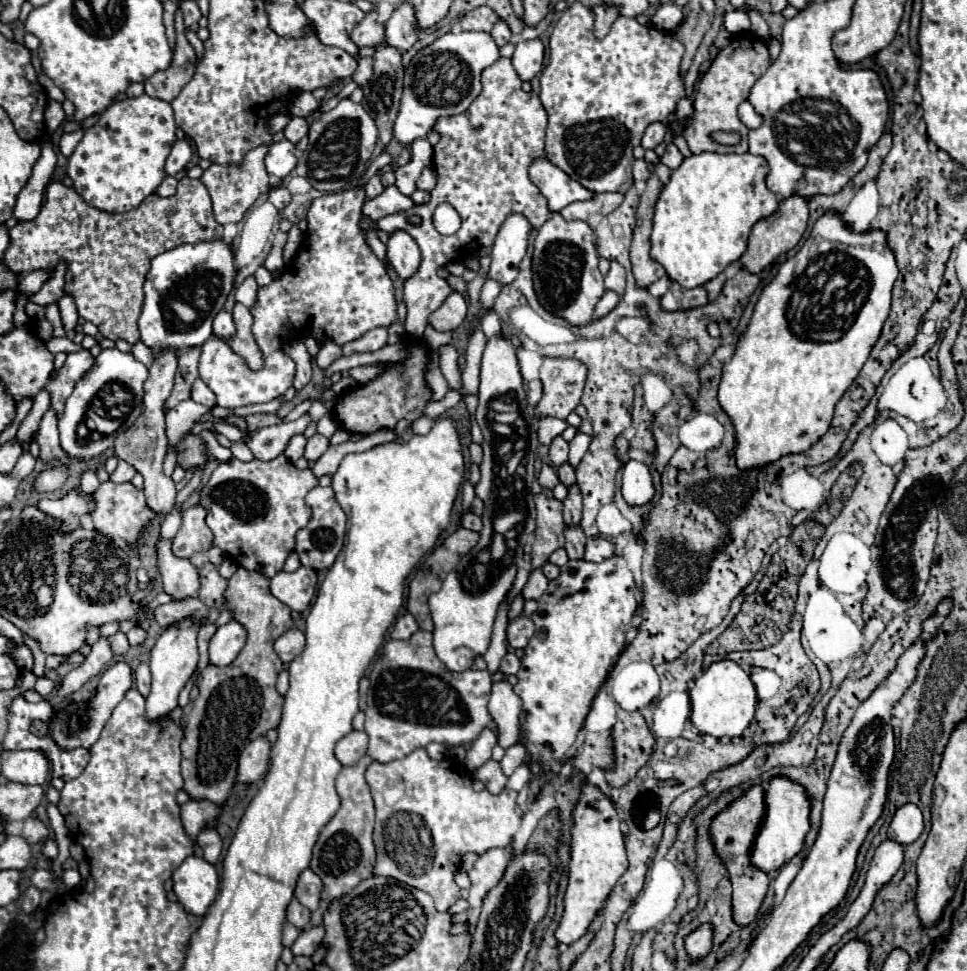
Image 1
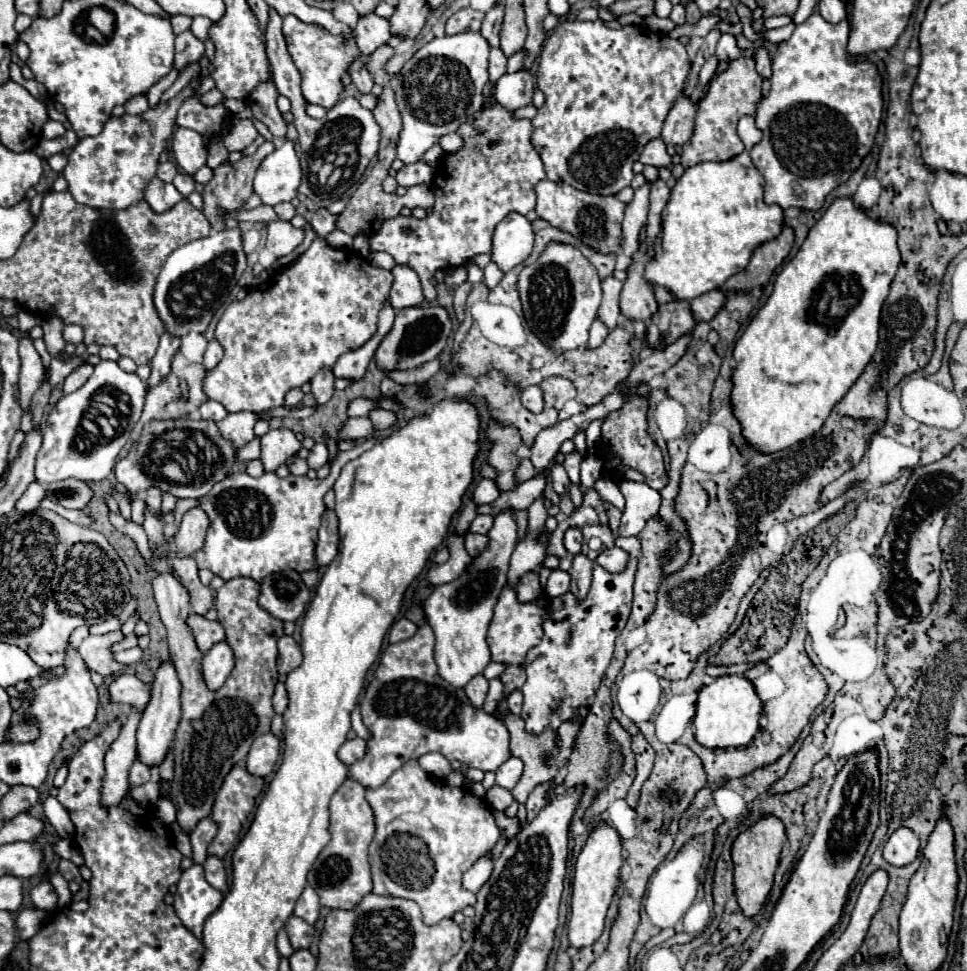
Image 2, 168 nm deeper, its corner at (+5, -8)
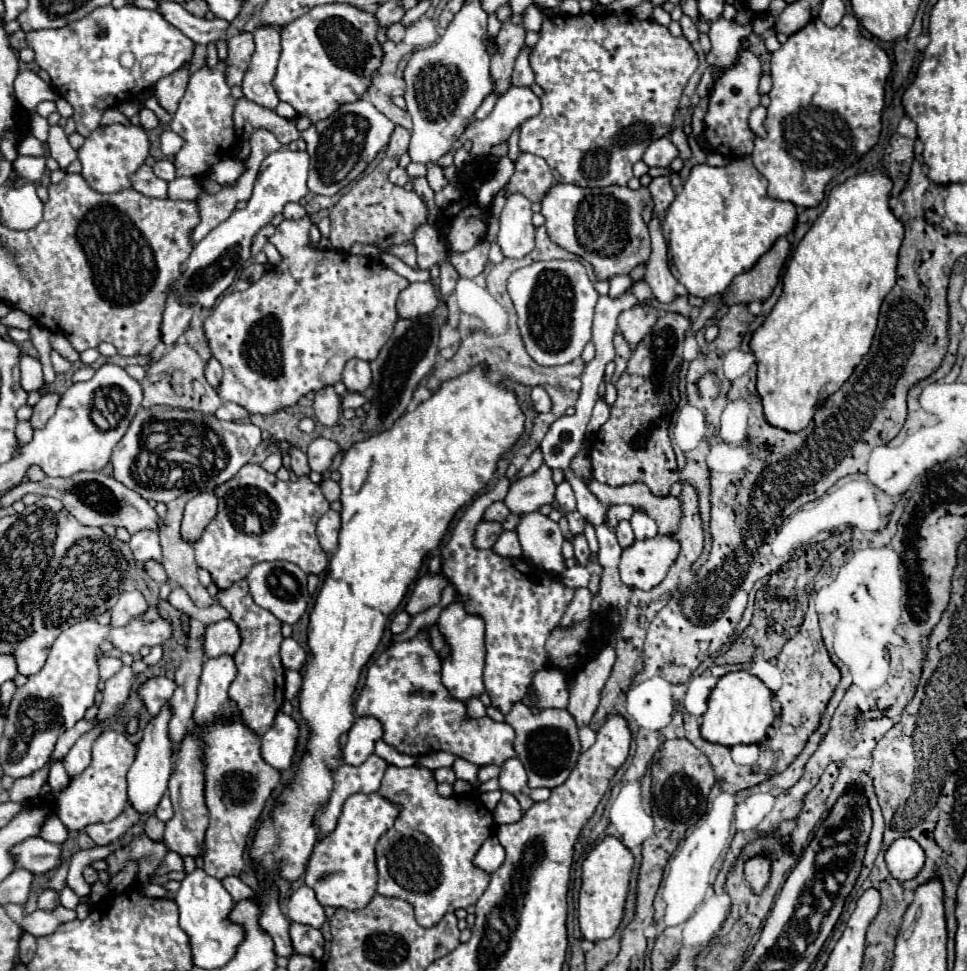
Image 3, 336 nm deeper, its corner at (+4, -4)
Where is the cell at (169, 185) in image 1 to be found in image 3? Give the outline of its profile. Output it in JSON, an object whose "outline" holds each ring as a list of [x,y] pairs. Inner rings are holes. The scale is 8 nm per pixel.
{"outline":[[[142,164],[136,172],[134,178],[130,178],[132,188],[148,198],[166,198],[166,190],[168,190],[168,182],[160,180],[152,168],[148,164]]]}

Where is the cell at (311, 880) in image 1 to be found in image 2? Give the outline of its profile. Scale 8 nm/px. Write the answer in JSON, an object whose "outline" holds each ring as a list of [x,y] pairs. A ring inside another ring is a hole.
{"outline":[[[305,886],[303,894],[299,896],[297,904],[295,904],[295,916],[303,918],[305,922],[309,924],[315,924],[315,920],[319,918],[319,898],[317,898],[317,892],[311,888],[311,886]]]}

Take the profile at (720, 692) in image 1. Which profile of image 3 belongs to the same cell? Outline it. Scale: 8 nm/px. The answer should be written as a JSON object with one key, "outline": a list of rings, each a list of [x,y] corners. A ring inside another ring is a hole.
{"outline":[[[738,670],[722,676],[708,698],[708,710],[702,716],[702,736],[708,742],[736,746],[736,744],[760,744],[766,738],[768,726],[778,716],[778,704],[770,688],[750,672]]]}

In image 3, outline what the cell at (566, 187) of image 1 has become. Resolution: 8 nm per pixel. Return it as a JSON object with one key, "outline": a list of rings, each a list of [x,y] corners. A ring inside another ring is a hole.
{"outline":[[[556,184],[544,196],[540,212],[546,218],[544,226],[554,244],[592,264],[596,280],[610,280],[630,274],[650,258],[648,224],[642,220],[642,210],[650,198],[646,186],[630,190],[622,186],[580,188],[576,184]]]}

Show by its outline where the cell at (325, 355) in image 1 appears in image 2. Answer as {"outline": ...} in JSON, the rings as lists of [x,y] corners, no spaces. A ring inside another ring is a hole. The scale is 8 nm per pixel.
{"outline":[[[319,370],[311,378],[311,390],[313,390],[317,404],[325,404],[333,396],[333,380],[335,376],[331,370]]]}

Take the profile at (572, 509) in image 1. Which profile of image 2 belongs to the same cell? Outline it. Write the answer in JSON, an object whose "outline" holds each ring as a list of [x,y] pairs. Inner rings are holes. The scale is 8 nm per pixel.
{"outline":[[[569,528],[565,532],[565,548],[569,554],[579,554],[581,552],[581,542],[583,542],[583,536],[581,536],[581,530],[579,528]]]}

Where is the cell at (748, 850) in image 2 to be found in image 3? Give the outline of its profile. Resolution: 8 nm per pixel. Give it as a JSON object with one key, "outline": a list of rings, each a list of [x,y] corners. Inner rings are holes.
{"outline":[[[756,856],[756,858],[748,860],[744,866],[744,874],[746,874],[746,880],[750,882],[752,890],[756,894],[760,894],[766,888],[768,878],[770,878],[770,860],[764,856]]]}

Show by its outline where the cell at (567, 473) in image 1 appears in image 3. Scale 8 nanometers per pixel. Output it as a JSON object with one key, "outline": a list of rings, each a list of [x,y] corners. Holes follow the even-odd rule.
{"outline":[[[572,512],[572,514],[568,514],[566,518],[568,518],[568,524],[570,524],[572,536],[584,534],[584,518],[582,518],[578,512]]]}

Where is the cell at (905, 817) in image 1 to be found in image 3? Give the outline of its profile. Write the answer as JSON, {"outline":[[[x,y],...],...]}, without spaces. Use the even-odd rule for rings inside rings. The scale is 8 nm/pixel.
{"outline":[[[898,838],[886,852],[886,864],[890,874],[900,880],[912,880],[924,866],[924,850],[912,838]]]}

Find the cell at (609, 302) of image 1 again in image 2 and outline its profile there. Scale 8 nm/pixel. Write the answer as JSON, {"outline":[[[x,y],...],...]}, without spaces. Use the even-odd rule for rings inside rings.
{"outline":[[[595,318],[595,322],[593,322],[593,326],[591,326],[591,330],[589,330],[589,342],[587,342],[587,346],[589,348],[597,348],[597,346],[601,346],[601,342],[605,340],[605,336],[607,336],[607,326],[599,320],[599,318]]]}

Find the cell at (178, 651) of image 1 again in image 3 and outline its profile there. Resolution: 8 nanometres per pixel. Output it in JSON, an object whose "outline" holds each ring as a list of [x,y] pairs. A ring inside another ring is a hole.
{"outline":[[[162,708],[162,712],[146,726],[144,736],[138,744],[138,754],[136,760],[128,772],[128,802],[130,806],[144,816],[150,816],[156,812],[156,806],[160,798],[164,796],[168,788],[168,780],[172,774],[172,742],[168,738],[168,720],[170,720],[170,708]]]}

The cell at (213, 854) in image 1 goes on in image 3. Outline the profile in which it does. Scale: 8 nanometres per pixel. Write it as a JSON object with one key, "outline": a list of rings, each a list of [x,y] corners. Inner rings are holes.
{"outline":[[[236,876],[224,878],[222,884],[224,884],[224,888],[232,894],[234,902],[240,902],[240,900],[256,900],[256,898],[258,898],[258,894],[256,894],[250,886],[246,886],[240,878],[236,878]]]}

